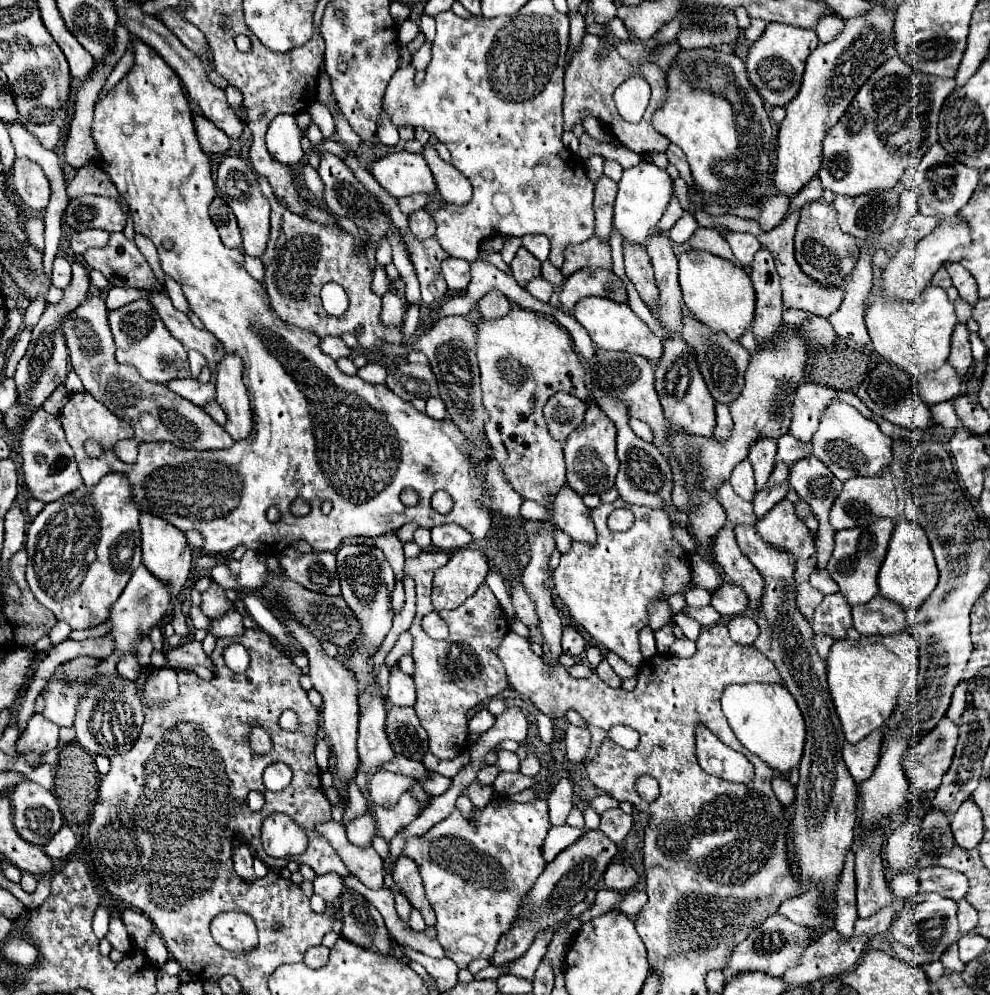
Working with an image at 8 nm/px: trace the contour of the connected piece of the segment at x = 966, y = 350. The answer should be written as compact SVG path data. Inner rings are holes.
M958 323L956 331L952 335L952 353L948 363L954 367L954 371L958 373L958 377L966 377L972 371L974 359L972 359L972 351L970 351L970 341L968 341L968 329L966 325Z

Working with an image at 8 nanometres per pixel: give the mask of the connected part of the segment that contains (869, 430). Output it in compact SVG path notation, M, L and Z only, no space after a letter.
M834 401L820 421L820 429L814 435L814 455L840 479L848 481L854 475L876 477L892 461L892 439L886 437L878 425L862 417L854 407Z

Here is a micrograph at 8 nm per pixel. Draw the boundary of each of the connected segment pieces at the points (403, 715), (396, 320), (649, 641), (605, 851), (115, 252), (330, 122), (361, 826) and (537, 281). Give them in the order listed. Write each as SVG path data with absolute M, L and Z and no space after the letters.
M392 705L388 709L386 733L395 753L414 761L422 761L428 753L428 735L412 707Z
M388 291L382 297L382 321L384 321L384 325L398 327L398 325L402 325L402 319L404 319L404 303L396 293Z
M646 625L642 631L640 631L640 649L642 649L642 655L648 659L652 655L656 655L656 645L654 645L654 635L652 635L652 629Z
M600 829L586 831L586 835L582 835L576 843L566 847L552 863L546 865L544 873L538 877L536 885L528 893L526 905L522 905L520 909L520 919L514 923L514 927L506 935L500 937L490 963L506 965L520 959L532 945L538 931L544 931L546 927L556 927L576 903L584 901L586 891L598 884L606 867L610 865L612 857L616 855L616 851L618 851L616 843L610 841Z
M112 233L106 247L88 249L82 257L86 265L100 271L110 285L160 289L144 255L124 233Z
M314 101L306 111L308 111L312 123L322 131L322 137L324 139L330 139L336 129L334 129L334 119L332 119L328 107L322 105L322 103L318 103L318 101Z
M360 815L350 823L346 823L346 837L352 845L368 847L374 835L376 835L376 823L372 815Z
M540 275L540 277L534 277L534 281L530 281L526 285L526 291L530 295L534 295L536 299L540 299L540 301L548 301L550 295L552 295L552 291L554 291L554 287Z

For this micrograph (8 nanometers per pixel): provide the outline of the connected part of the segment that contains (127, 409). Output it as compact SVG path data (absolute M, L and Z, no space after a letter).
M90 297L90 299L82 301L82 305L78 309L74 309L70 315L66 315L66 321L62 323L62 335L66 337L66 347L68 347L72 371L80 377L84 389L94 399L104 403L114 415L118 415L120 419L130 423L134 433L136 433L136 441L168 441L176 447L198 449L198 451L228 449L234 445L234 441L226 433L226 429L222 425L218 425L202 407L196 407L194 403L178 397L176 393L170 393L170 389L166 389L166 385L162 385L162 383L146 381L142 375L138 375L138 371L132 365L116 363L116 359L114 359L116 345L114 345L114 337L110 333L108 309L106 309L106 303L102 297Z

